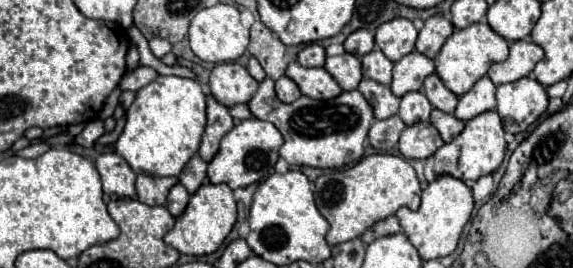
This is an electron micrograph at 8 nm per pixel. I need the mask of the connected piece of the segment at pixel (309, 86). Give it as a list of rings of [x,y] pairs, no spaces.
[[[291,62],[285,72],[305,96],[315,100],[331,100],[343,90],[325,68],[305,68],[299,62]]]

